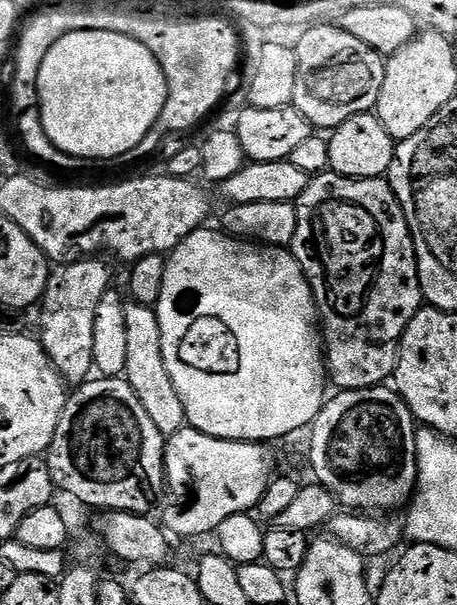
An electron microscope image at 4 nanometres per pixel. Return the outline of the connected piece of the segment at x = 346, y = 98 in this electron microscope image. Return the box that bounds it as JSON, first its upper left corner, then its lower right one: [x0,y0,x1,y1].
[292,24,386,131]

